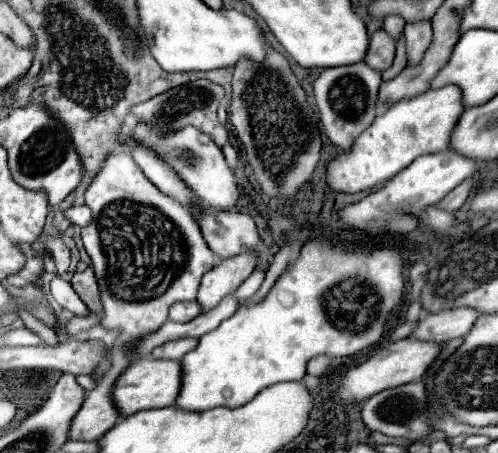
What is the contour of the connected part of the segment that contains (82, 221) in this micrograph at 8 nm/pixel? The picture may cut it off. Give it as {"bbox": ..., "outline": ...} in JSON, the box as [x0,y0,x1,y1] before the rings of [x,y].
{"bbox":[64,206,92,228],"outline":[[[72,206],[64,212],[64,216],[66,216],[68,222],[72,222],[76,226],[82,226],[82,228],[86,224],[90,224],[90,220],[92,220],[92,212],[90,212],[88,206]]]}

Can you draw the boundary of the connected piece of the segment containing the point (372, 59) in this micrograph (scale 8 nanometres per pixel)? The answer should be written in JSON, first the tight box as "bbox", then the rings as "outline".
{"bbox":[364,28,396,70],"outline":[[[378,28],[370,38],[368,56],[364,62],[372,68],[386,70],[392,66],[394,54],[396,54],[396,40],[384,28]]]}

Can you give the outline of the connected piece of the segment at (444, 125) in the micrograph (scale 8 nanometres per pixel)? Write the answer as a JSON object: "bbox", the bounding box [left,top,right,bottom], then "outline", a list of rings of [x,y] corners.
{"bbox":[326,86,462,192],"outline":[[[450,86],[440,88],[438,92],[428,90],[420,96],[414,96],[414,100],[400,100],[398,104],[392,104],[386,112],[374,118],[372,126],[354,140],[350,150],[338,154],[330,162],[326,184],[334,192],[364,192],[378,186],[378,182],[382,184],[390,180],[420,156],[444,152],[448,148],[450,128],[454,128],[462,110],[462,104],[458,104],[458,88]]]}

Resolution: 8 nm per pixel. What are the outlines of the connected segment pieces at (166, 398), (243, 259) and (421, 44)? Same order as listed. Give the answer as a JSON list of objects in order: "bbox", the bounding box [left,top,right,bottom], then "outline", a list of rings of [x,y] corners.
[{"bbox":[112,356,180,416],"outline":[[[150,356],[132,362],[114,382],[112,386],[112,402],[120,416],[130,416],[140,410],[150,408],[166,408],[174,404],[174,396],[178,396],[178,376],[180,362],[174,360],[154,360]]]},{"bbox":[198,256,254,312],"outline":[[[234,256],[222,260],[214,270],[206,272],[198,290],[198,302],[202,302],[202,312],[216,308],[226,296],[232,296],[240,284],[254,272],[254,256]]]},{"bbox":[404,20,432,64],"outline":[[[418,20],[416,24],[414,22],[408,22],[404,26],[404,36],[406,36],[406,48],[408,48],[408,64],[418,64],[426,52],[426,48],[430,46],[432,42],[432,20]]]}]

